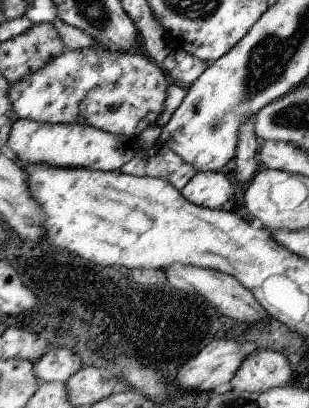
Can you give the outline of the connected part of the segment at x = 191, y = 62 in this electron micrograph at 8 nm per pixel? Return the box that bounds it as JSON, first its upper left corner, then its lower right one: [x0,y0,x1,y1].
[161,47,207,87]

